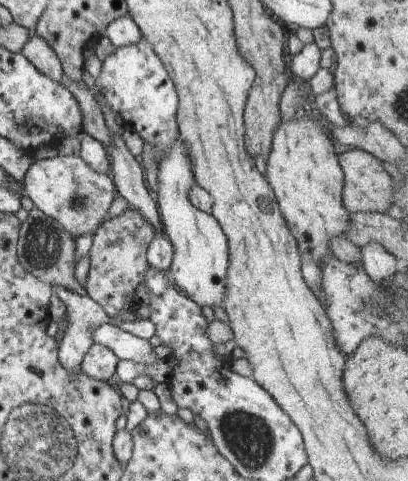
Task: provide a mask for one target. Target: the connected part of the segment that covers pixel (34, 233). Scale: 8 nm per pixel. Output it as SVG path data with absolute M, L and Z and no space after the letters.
M33 207L27 219L20 226L20 235L16 244L16 253L21 266L33 276L49 283L51 286L60 286L70 291L87 296L85 287L77 290L75 277L75 239L57 220L47 216L41 209Z

